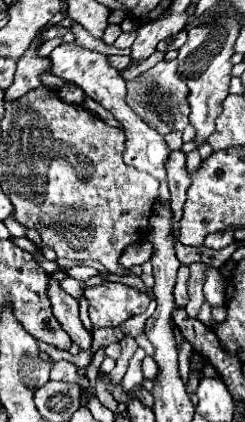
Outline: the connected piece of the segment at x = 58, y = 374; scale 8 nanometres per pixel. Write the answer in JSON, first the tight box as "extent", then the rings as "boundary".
{"extent":[50,360,90,390],"boundary":[[[61,360],[54,362],[52,370],[50,372],[50,380],[64,380],[64,382],[78,382],[82,386],[82,390],[86,390],[90,384],[88,384],[88,378],[80,378],[76,374],[76,366],[72,362]]]}

